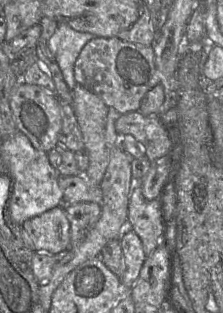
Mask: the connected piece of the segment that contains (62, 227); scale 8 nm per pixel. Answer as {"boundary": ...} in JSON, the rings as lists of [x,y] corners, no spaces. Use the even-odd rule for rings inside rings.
{"boundary":[[[61,205],[26,220],[22,229],[36,252],[62,255],[70,247],[70,224]]]}

